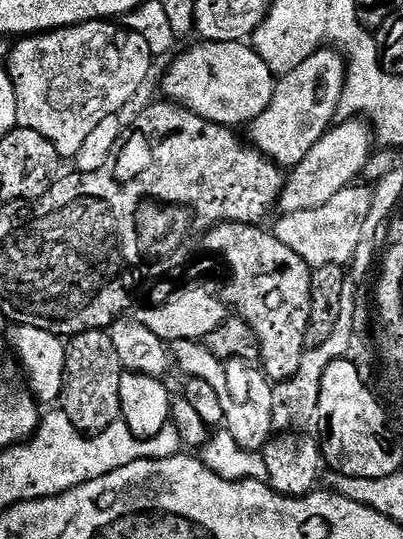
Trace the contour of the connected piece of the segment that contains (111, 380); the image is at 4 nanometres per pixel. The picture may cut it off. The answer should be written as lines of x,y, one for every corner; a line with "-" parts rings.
106,329
86,330
74,335
66,348
61,408
71,417
77,430
98,432
109,429
121,418
121,378
125,371
110,333

